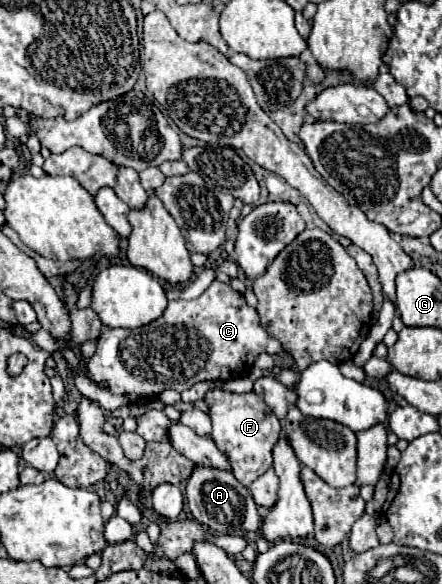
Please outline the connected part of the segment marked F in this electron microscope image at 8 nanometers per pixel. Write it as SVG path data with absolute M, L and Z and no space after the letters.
M215 387L205 395L205 403L209 407L209 417L213 423L211 439L215 441L217 449L227 455L233 475L243 485L249 485L273 465L273 449L281 439L281 423L277 415L263 401L263 397L253 391L231 393Z

